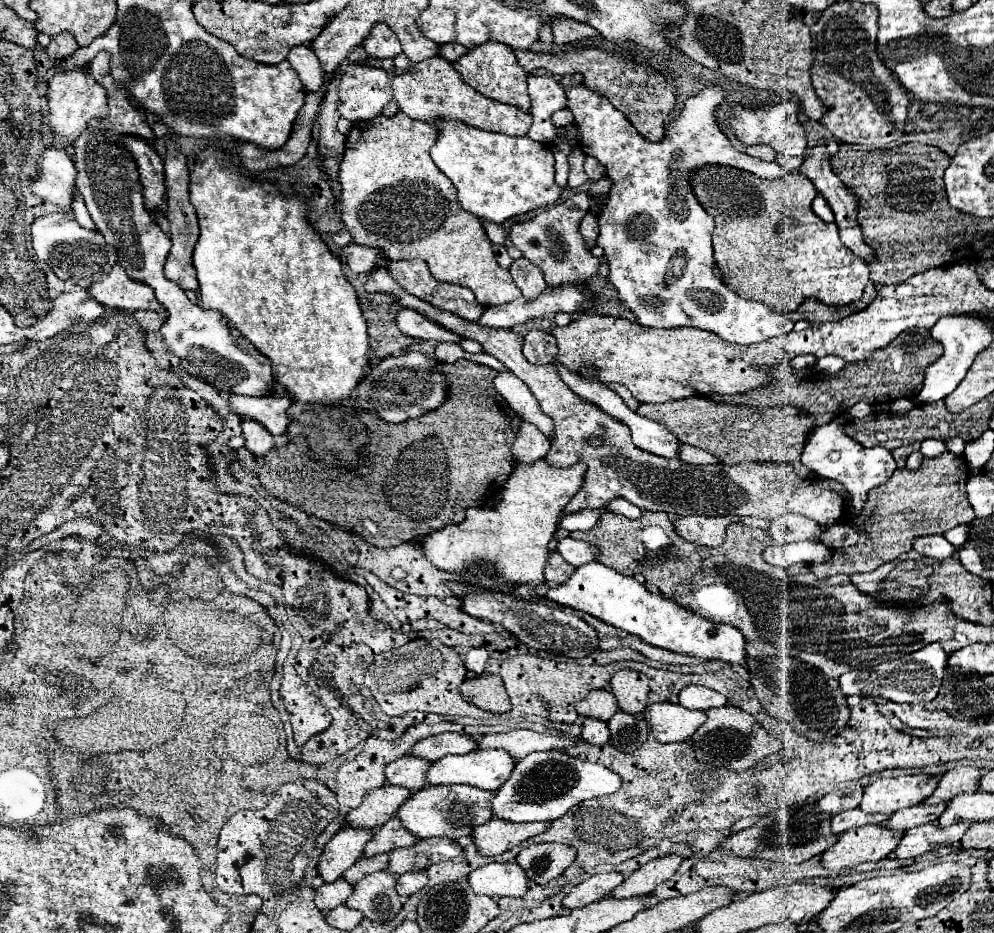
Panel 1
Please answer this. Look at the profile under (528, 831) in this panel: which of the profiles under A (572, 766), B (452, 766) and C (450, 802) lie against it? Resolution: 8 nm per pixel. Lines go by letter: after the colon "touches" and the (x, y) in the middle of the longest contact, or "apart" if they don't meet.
A: touches (520, 822)
B: apart
C: touches (481, 824)

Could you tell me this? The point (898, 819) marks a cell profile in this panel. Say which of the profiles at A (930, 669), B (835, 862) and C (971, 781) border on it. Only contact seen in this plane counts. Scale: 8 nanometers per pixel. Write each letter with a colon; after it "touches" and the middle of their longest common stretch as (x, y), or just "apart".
A: apart
B: touches (892, 828)
C: touches (935, 803)

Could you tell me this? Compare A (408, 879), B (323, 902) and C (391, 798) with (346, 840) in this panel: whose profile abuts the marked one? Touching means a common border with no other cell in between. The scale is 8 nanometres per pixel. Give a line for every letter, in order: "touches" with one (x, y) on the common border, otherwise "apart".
A: apart
B: touches (333, 881)
C: touches (360, 827)

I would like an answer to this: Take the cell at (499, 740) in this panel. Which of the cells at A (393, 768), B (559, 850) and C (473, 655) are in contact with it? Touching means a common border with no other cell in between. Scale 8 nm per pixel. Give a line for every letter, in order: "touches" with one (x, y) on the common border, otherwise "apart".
A: apart
B: apart
C: apart

